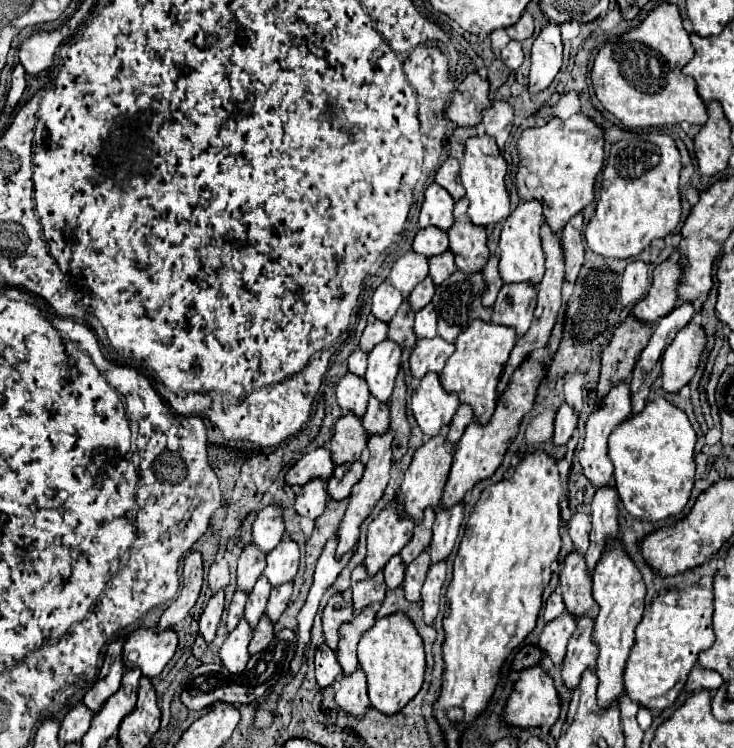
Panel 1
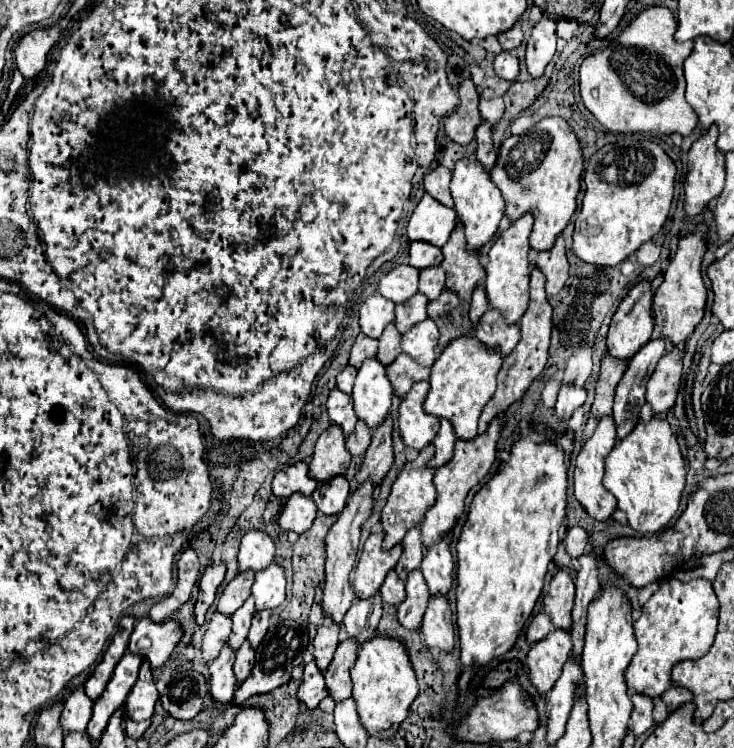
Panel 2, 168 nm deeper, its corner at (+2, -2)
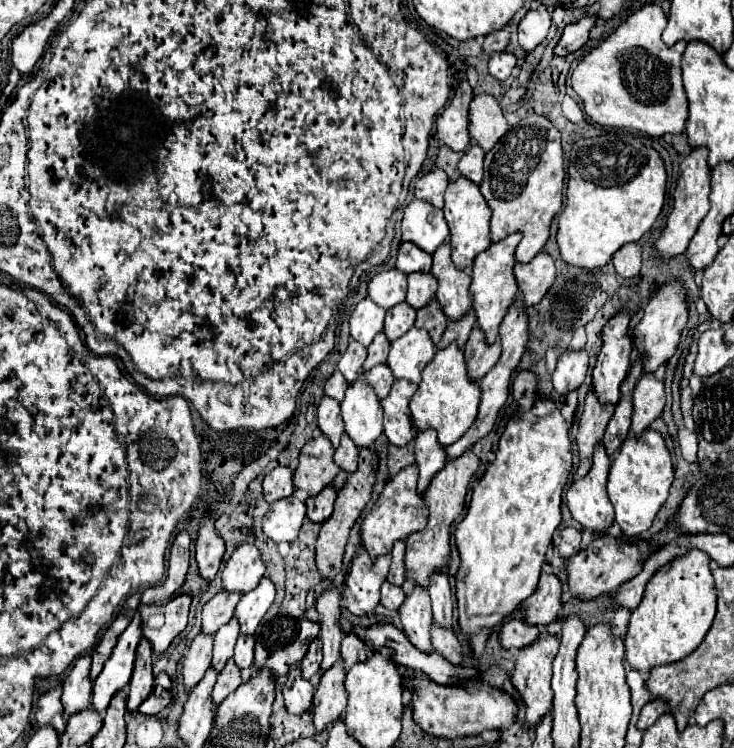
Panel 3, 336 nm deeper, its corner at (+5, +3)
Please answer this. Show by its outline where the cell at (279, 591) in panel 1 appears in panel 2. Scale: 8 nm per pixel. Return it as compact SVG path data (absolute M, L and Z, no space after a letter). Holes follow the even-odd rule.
M262 610L262 612L256 612L254 618L252 618L252 626L250 626L250 632L248 632L248 642L250 646L256 650L258 644L262 642L262 638L266 636L266 630L268 630L268 620L270 620L270 612Z

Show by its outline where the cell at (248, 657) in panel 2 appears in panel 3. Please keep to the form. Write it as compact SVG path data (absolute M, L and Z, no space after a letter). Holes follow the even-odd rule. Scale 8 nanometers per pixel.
M229 659L227 665L223 667L223 671L219 673L217 685L213 687L213 701L215 703L221 703L239 685L241 685L241 669L237 669L237 665L233 665L233 659Z

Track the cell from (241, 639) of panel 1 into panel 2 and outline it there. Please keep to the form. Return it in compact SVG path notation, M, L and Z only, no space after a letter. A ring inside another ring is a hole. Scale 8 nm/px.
M224 646L220 650L220 656L210 666L210 698L214 702L216 710L224 710L224 704L228 704L236 690L236 678L232 674L232 658L236 654Z

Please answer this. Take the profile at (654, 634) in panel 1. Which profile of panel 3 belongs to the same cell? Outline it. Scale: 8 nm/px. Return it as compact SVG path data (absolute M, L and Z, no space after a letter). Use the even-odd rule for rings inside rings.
M697 549L689 551L683 557L677 557L669 565L661 567L653 575L653 579L647 583L643 601L631 613L631 623L625 633L625 649L627 649L629 667L647 675L649 669L653 669L657 665L673 663L673 661L685 659L689 653L693 653L693 649L697 649L697 645L705 639L705 635L713 623L715 609L717 609L715 601L717 601L717 597L715 597L715 583L713 583L711 569L709 569L709 557L703 551L697 551Z

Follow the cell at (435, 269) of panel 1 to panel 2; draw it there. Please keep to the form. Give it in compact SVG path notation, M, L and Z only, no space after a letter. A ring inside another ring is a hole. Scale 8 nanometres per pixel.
M442 266L420 270L420 286L418 286L418 292L422 292L432 302L444 290L444 280L446 280L446 274L444 274L444 268Z

